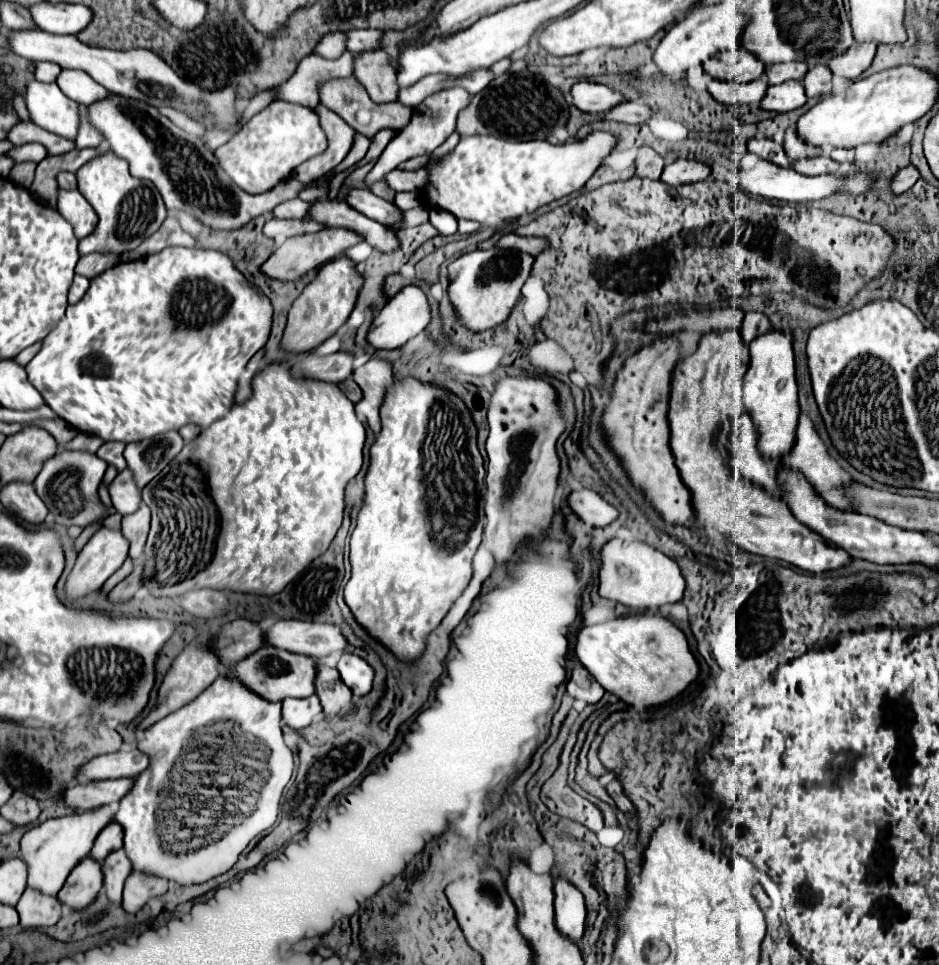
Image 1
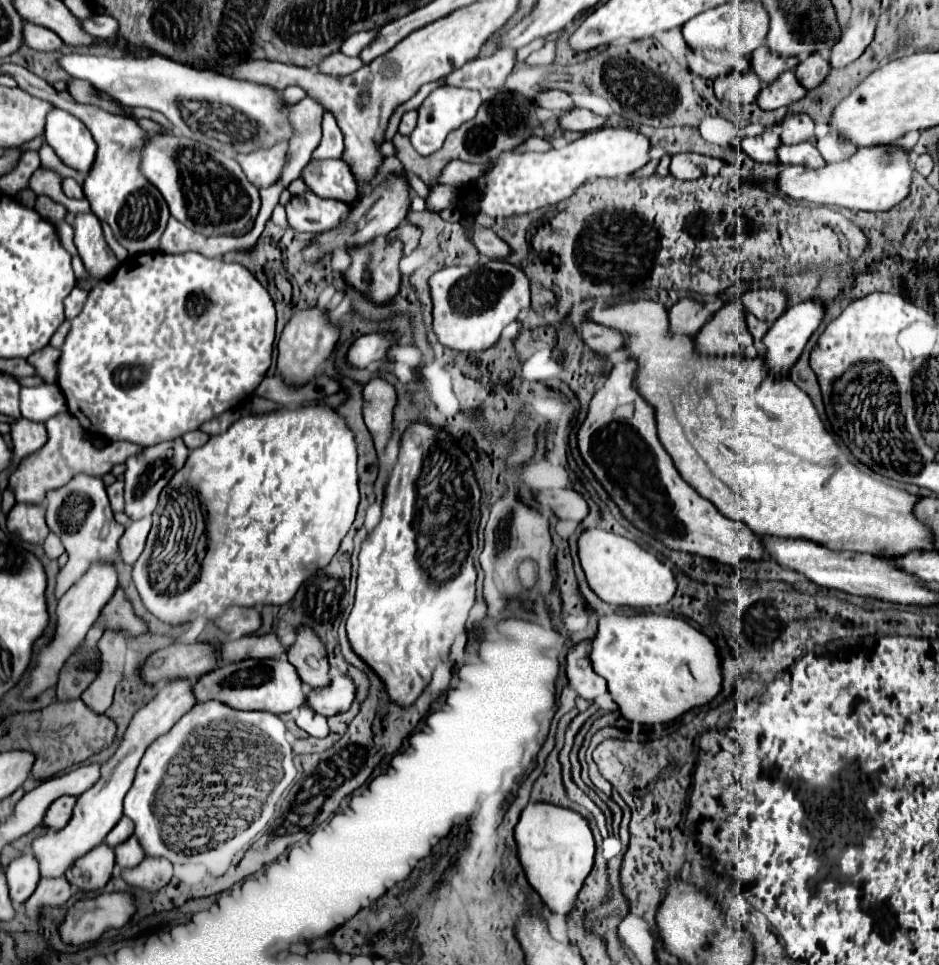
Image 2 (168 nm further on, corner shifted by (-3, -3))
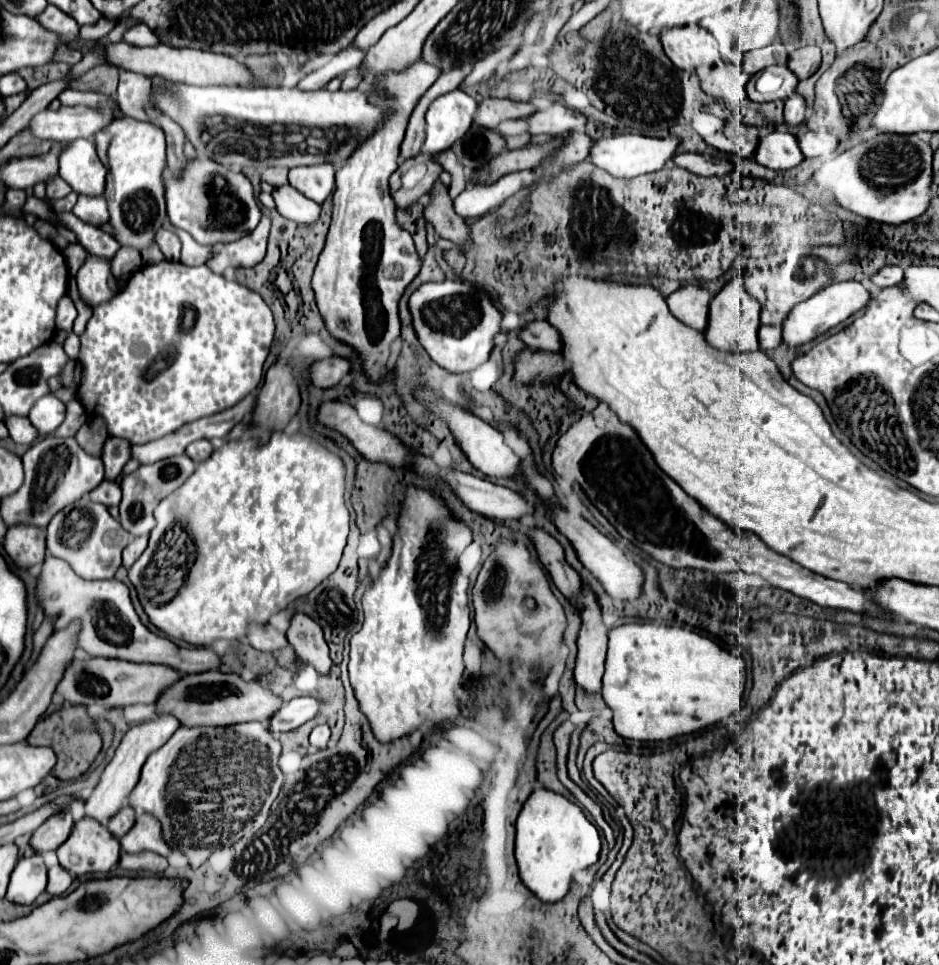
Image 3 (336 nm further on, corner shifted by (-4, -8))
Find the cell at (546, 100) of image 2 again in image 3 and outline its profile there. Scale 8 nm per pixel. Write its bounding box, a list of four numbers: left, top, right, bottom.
[473,98,535,128]

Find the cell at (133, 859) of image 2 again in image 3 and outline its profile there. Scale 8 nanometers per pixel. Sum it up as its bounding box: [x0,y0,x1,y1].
[119,812,171,856]

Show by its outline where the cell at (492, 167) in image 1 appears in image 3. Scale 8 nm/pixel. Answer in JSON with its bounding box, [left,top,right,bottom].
[591,134,679,178]

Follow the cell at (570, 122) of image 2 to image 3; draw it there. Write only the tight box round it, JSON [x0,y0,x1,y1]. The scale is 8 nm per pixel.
[527,104,585,136]

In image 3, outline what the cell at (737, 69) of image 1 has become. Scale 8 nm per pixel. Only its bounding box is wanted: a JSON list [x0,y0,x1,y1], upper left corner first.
[661,26,719,68]

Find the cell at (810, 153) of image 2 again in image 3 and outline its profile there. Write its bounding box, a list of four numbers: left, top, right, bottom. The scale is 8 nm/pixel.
[753,130,803,170]

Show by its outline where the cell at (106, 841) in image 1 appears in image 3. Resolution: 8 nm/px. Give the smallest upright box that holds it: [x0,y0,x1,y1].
[107,806,135,838]

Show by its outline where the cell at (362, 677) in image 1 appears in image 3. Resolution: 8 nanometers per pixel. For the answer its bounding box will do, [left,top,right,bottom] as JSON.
[269,696,321,734]

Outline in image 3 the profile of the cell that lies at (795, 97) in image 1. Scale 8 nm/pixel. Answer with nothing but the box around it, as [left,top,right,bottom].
[746,65,797,102]

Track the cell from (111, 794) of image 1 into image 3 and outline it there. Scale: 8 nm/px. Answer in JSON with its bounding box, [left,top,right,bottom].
[29,812,73,854]

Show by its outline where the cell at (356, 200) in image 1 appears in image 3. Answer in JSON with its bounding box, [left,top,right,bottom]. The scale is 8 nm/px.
[289,164,335,204]

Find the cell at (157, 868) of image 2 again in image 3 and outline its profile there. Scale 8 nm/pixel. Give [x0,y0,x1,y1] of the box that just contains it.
[119,852,167,874]

